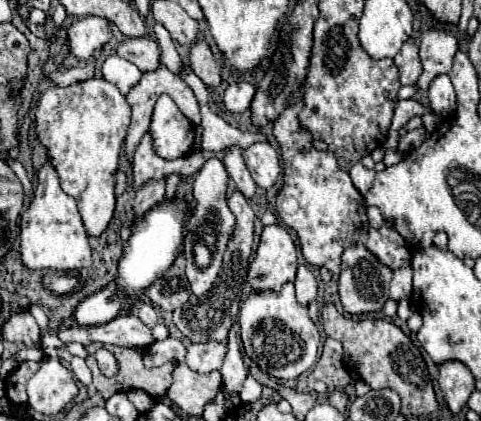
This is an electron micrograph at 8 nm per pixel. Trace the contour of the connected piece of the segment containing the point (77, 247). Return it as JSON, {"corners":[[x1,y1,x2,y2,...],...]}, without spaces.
{"corners":[[50,163,38,171,38,185,28,209,20,219,20,255,22,263,30,269,54,269,54,271,80,271,92,265,92,249,82,217,76,207,76,199,68,197,60,189,60,181]]}

